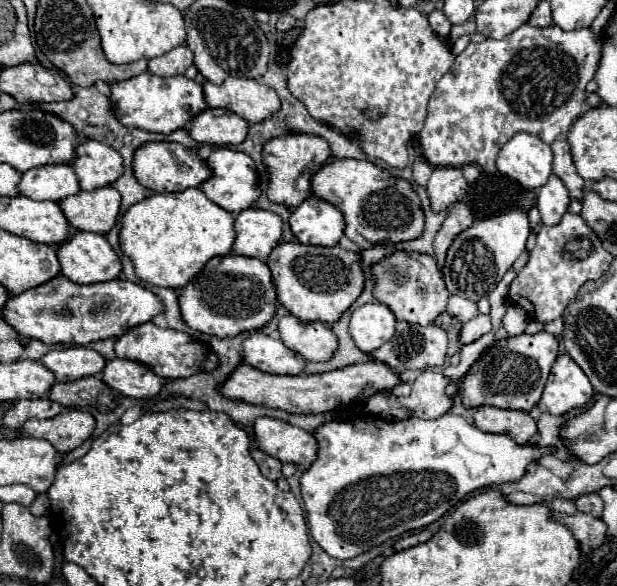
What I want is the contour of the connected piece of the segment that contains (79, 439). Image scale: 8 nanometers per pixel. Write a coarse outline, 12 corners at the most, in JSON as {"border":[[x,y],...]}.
{"border":[[70,408],[32,418],[22,436],[48,440],[56,450],[78,448],[96,428],[90,412]]}

